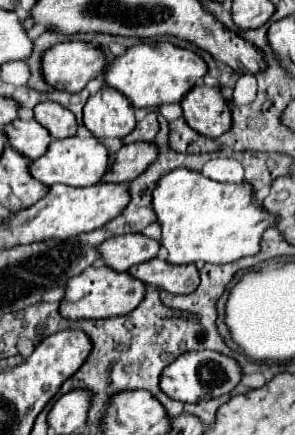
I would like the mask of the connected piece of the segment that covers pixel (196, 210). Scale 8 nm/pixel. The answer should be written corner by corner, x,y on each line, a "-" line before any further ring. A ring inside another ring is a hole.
174,169
166,177
162,177
154,189
154,211
162,225
160,245
168,251
168,261
174,265
186,263
232,263
240,257
256,255
260,251
262,235
268,227
272,227
278,217
266,211
262,205
254,201
254,189
250,183
220,183
204,177
202,173
190,169

